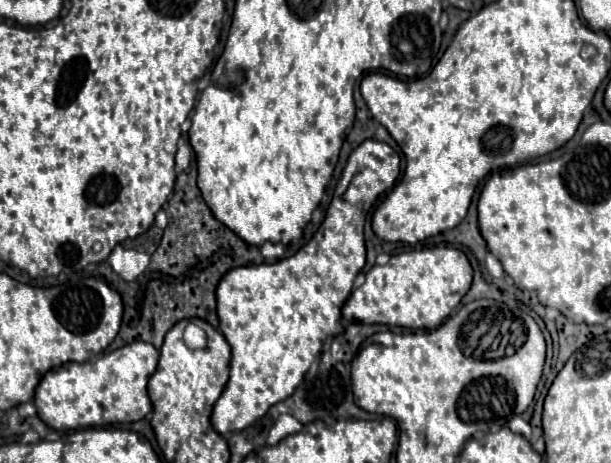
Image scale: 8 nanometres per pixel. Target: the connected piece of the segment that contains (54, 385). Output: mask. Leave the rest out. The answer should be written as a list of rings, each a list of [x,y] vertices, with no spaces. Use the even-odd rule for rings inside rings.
[[[133,342],[119,350],[107,352],[95,362],[83,362],[83,364],[63,364],[61,368],[49,370],[35,392],[35,406],[39,418],[51,426],[53,430],[77,430],[77,428],[89,428],[89,426],[107,426],[115,422],[137,422],[143,420],[151,410],[151,400],[147,394],[147,382],[157,370],[159,364],[159,350],[153,344],[147,342]]]

